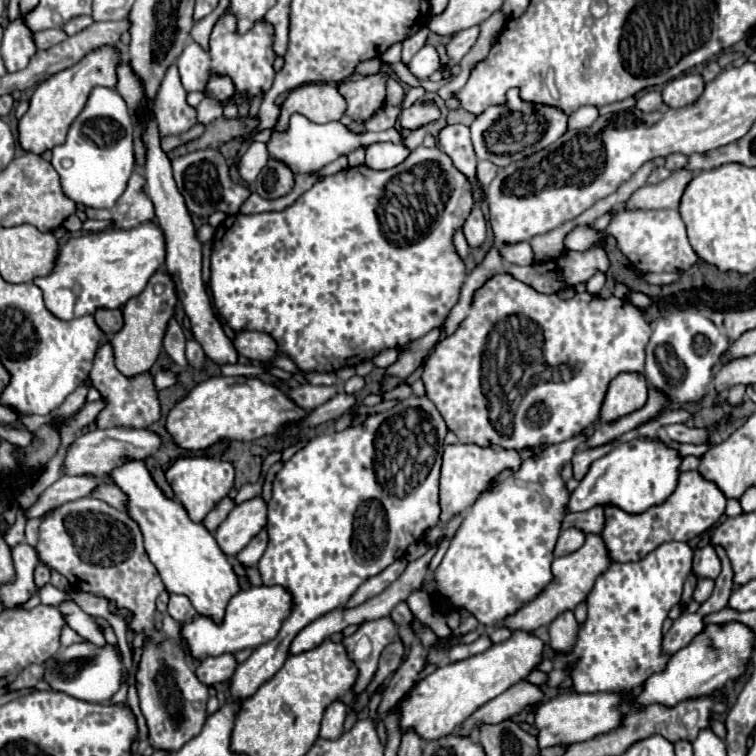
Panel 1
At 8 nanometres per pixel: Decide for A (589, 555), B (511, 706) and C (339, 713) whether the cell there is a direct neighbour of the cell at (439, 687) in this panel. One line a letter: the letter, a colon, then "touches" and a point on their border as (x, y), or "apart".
A: touches (521, 629)
B: touches (490, 699)
C: apart

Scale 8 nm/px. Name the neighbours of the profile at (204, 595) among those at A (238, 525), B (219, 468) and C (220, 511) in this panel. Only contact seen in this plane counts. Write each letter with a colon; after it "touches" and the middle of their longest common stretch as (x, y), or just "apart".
A: touches (218, 546)
B: touches (186, 512)
C: touches (206, 528)

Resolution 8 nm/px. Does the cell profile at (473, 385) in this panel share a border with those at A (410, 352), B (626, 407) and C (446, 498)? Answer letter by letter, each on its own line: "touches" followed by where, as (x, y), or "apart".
A: touches (430, 351)
B: touches (609, 385)
C: touches (487, 445)

